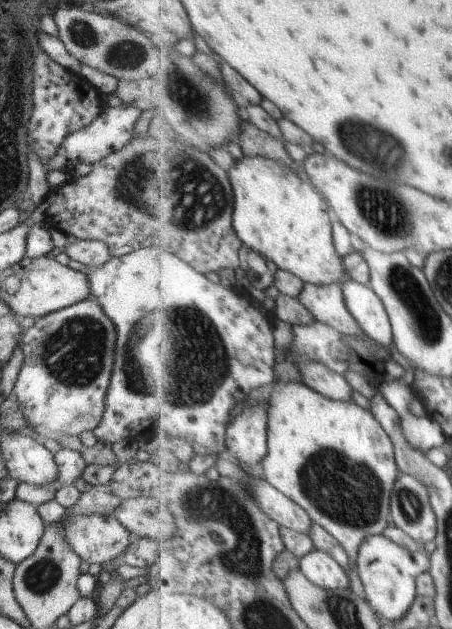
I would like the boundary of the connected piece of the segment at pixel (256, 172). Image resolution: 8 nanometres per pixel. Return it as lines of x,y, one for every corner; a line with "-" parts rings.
243,157
227,171
235,195
233,226
241,241
254,253
254,260
264,259
273,269
290,271
304,283
330,285
342,283
346,276
343,257
334,247
332,218
328,215
328,202
308,183
304,183
292,169
280,161
265,157

